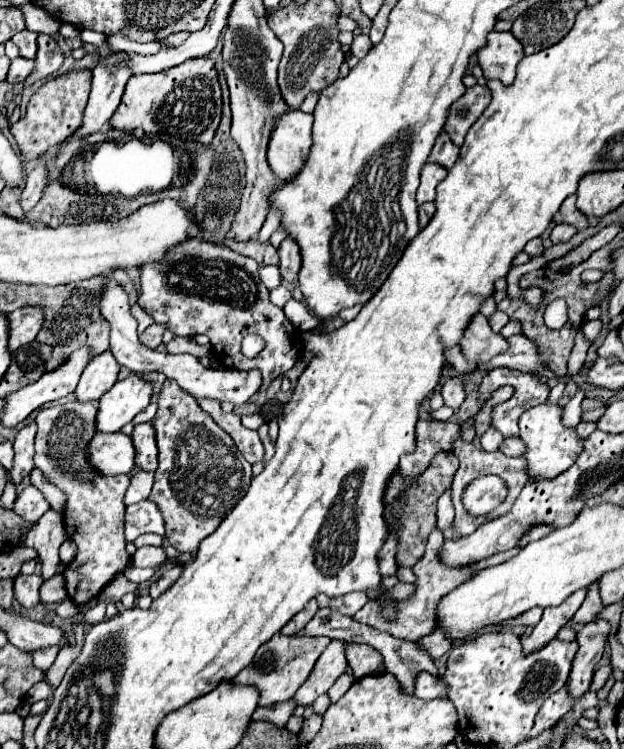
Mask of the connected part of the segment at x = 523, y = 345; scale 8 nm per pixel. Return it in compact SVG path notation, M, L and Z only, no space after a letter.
M512 335L506 339L508 349L500 355L496 355L492 361L480 361L478 369L482 371L492 371L496 367L508 367L508 369L518 369L524 373L534 373L544 367L540 367L540 359L536 357L536 349L532 349L532 341L526 341L524 335Z

